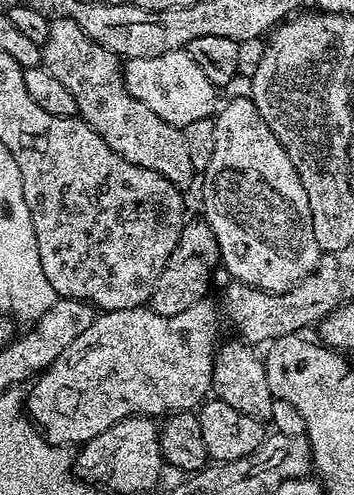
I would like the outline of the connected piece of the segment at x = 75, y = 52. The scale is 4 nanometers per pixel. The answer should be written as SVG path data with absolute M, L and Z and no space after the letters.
M67 18L51 21L48 40L41 43L41 47L42 65L75 97L77 117L87 122L102 137L104 144L112 148L112 152L124 156L128 164L136 164L164 176L179 188L186 188L196 178L181 129L160 120L148 104L140 104L140 100L131 96L122 75L124 62L119 55L94 42L83 32L80 24Z

